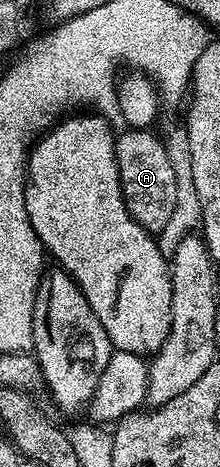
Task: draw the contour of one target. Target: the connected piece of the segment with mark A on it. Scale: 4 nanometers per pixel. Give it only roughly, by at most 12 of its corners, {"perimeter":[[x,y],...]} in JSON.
{"perimeter":[[126,128],[115,159],[127,211],[159,235],[175,211],[164,140]]}

